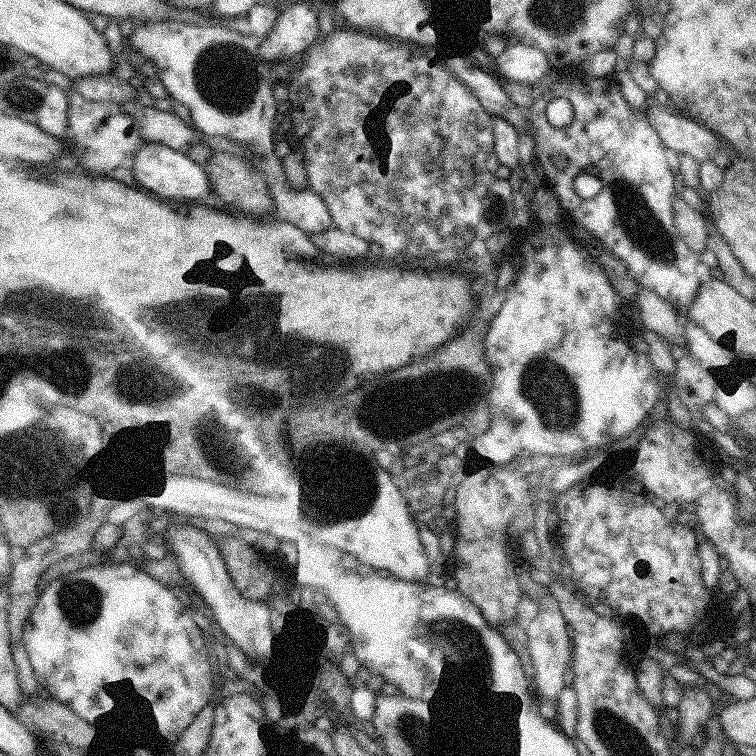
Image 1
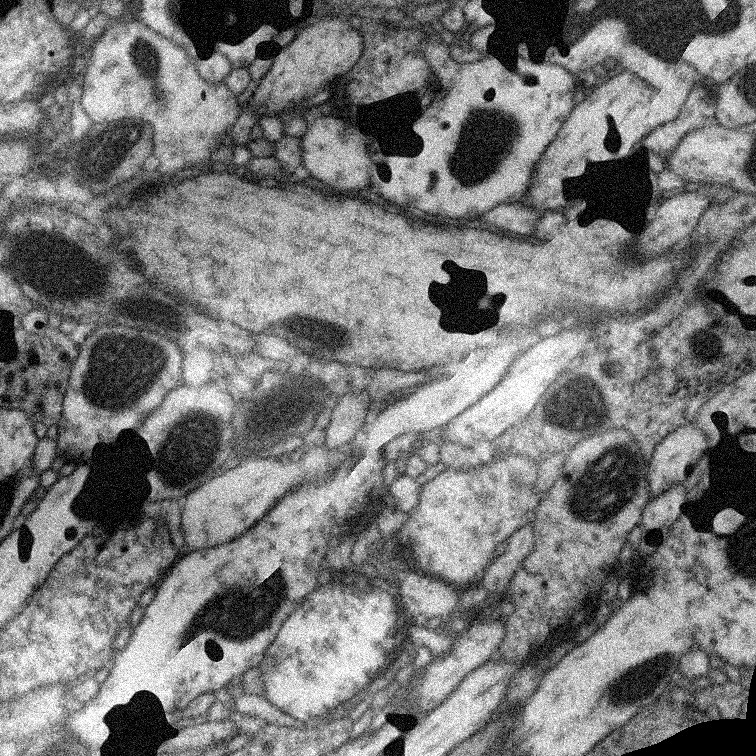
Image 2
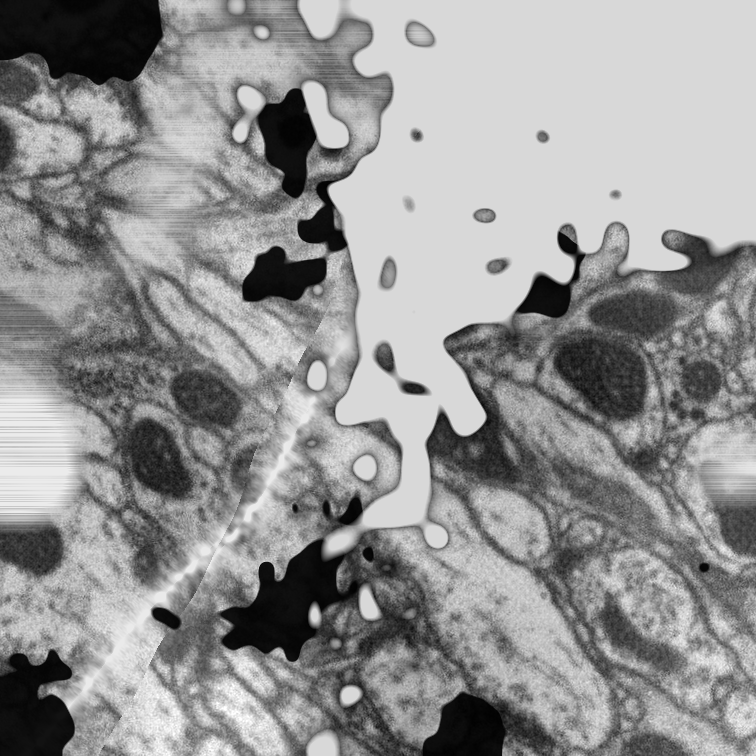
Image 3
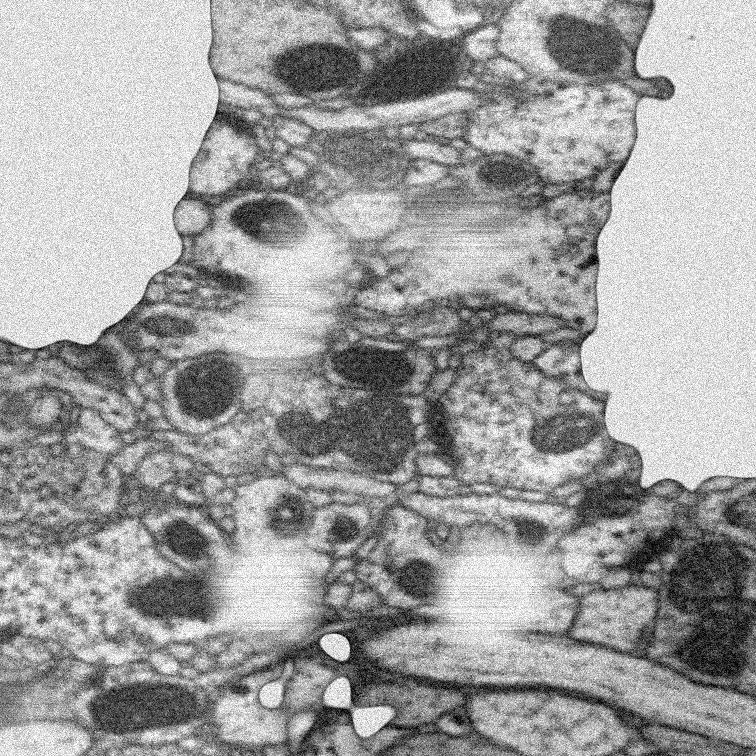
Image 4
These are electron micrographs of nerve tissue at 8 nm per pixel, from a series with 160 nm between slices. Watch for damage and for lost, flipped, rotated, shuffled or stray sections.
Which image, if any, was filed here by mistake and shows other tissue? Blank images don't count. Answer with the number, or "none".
4

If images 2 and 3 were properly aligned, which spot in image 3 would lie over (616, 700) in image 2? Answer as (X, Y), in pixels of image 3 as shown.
(136, 738)

